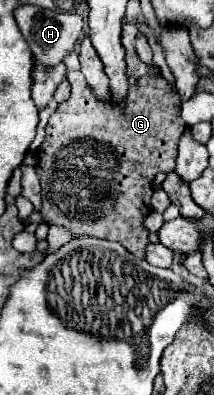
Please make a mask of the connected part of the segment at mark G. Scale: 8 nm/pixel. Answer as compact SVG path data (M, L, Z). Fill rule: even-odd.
M67 71L67 79L71 83L71 97L65 103L59 103L57 111L49 117L45 129L47 135L37 153L39 161L35 171L43 189L43 221L63 225L75 237L87 235L117 241L135 257L145 257L149 233L143 227L143 219L151 211L151 183L159 171L173 171L177 143L187 129L187 123L181 117L181 99L175 87L171 87L161 75L141 77L137 87L129 87L129 95L121 107L95 101L81 71Z

